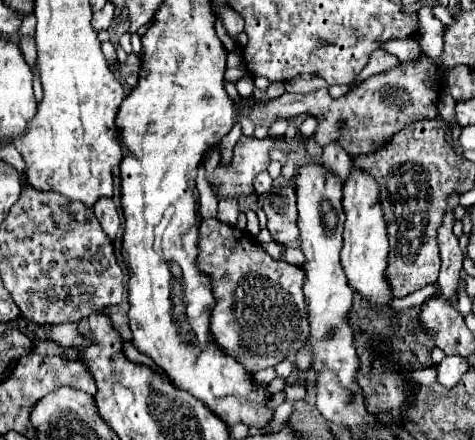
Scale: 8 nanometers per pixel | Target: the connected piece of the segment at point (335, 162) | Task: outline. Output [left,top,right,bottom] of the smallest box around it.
[321,143,351,183]

